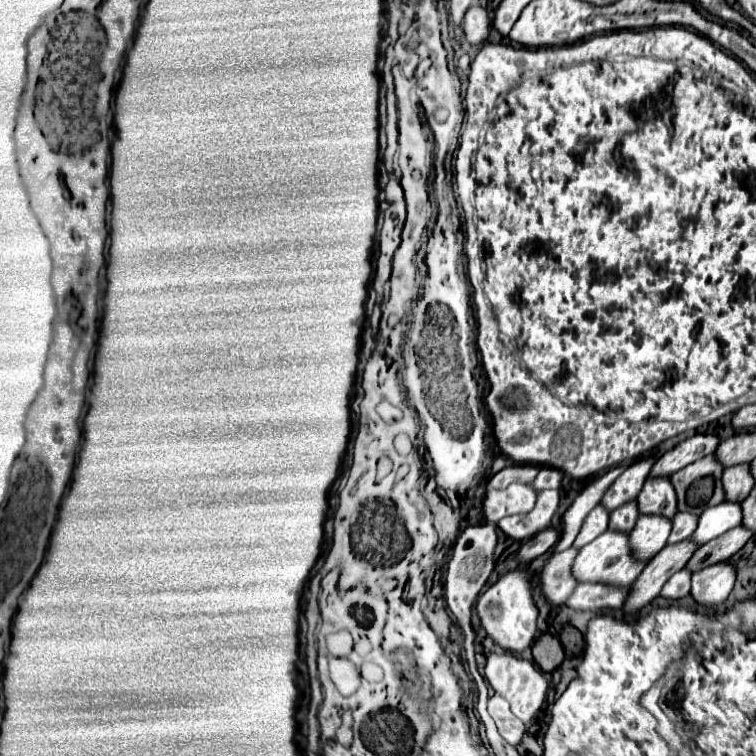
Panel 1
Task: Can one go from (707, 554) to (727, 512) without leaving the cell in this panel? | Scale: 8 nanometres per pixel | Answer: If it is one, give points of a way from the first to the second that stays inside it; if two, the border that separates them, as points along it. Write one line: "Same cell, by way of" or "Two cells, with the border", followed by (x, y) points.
Two cells, with the border (698, 547), (705, 545), (708, 541), (713, 541), (716, 537), (720, 537), (720, 535), (724, 535), (730, 529), (739, 527), (742, 524)

